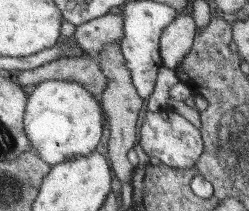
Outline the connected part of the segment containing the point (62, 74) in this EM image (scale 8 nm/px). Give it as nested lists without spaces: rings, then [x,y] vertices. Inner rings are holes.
[[[95,54],[90,57],[64,57],[43,66],[17,72],[21,85],[34,87],[45,80],[67,80],[85,85],[93,94],[101,95],[108,84],[107,76],[99,65]]]

